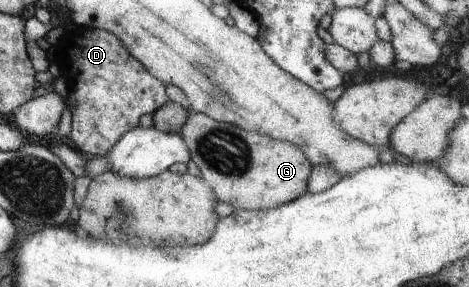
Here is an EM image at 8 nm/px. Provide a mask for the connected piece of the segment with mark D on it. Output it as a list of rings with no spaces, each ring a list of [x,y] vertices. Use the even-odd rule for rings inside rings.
[[[102,28],[80,29],[65,33],[54,45],[56,63],[62,68],[62,76],[76,95],[78,107],[72,113],[72,131],[66,138],[67,143],[79,149],[89,159],[106,156],[108,150],[131,129],[140,123],[145,113],[154,113],[170,99],[166,96],[166,84],[154,77],[122,43],[122,40],[108,30]]]

